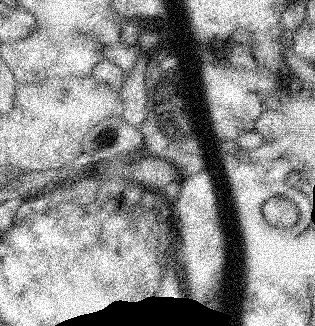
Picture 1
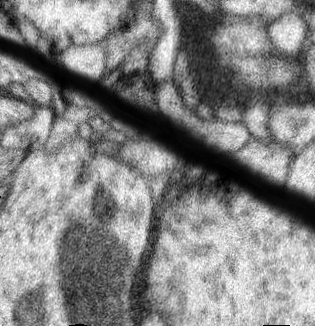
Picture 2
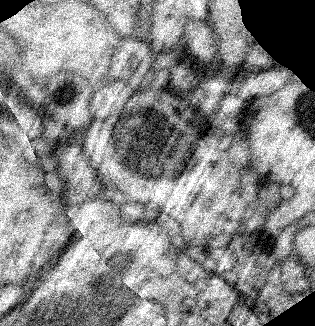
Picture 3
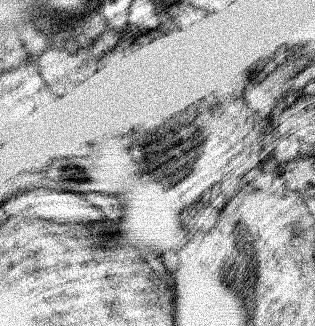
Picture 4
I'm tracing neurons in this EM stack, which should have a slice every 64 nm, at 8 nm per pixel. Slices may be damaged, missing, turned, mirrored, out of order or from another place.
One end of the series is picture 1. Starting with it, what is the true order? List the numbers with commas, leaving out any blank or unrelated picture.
1, 3, 4, 2

